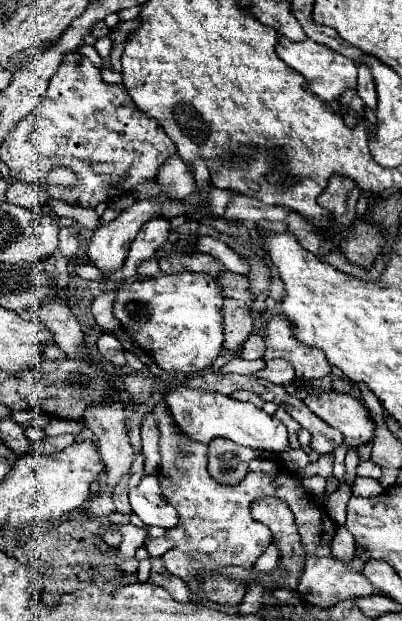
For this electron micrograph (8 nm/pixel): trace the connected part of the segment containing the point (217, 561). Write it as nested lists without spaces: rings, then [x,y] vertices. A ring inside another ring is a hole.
[[[160,401],[154,407],[152,415],[156,417],[156,427],[160,431],[158,447],[160,447],[162,463],[158,469],[158,483],[160,483],[164,501],[178,511],[178,525],[172,529],[166,529],[166,535],[164,535],[170,541],[174,541],[174,547],[168,553],[164,553],[160,561],[172,575],[186,581],[194,593],[202,593],[210,601],[218,601],[220,605],[236,605],[238,593],[244,595],[246,591],[244,583],[226,579],[216,569],[226,565],[252,567],[256,559],[266,551],[268,543],[272,543],[272,531],[250,517],[250,503],[258,497],[274,495],[274,497],[286,499],[286,503],[294,511],[296,525],[300,529],[302,547],[306,551],[304,561],[310,561],[308,565],[310,571],[304,571],[306,573],[304,581],[308,579],[308,583],[304,581],[300,583],[300,595],[306,603],[324,605],[332,599],[332,605],[336,605],[338,601],[344,601],[344,599],[376,595],[376,589],[372,589],[372,585],[368,585],[368,581],[360,577],[360,565],[368,561],[368,555],[358,551],[356,561],[350,561],[350,563],[336,561],[330,555],[328,543],[336,535],[336,525],[328,519],[326,509],[316,499],[312,499],[310,503],[310,495],[306,495],[306,491],[302,489],[302,483],[300,481],[294,483],[292,473],[284,465],[276,467],[276,463],[268,459],[252,459],[246,477],[238,485],[222,485],[214,481],[206,469],[208,445],[184,435],[182,429],[172,419],[172,413],[164,401]],[[180,449],[188,449],[188,457],[176,457]],[[200,569],[206,569],[208,577],[204,583],[198,585],[196,575],[200,573]]]

